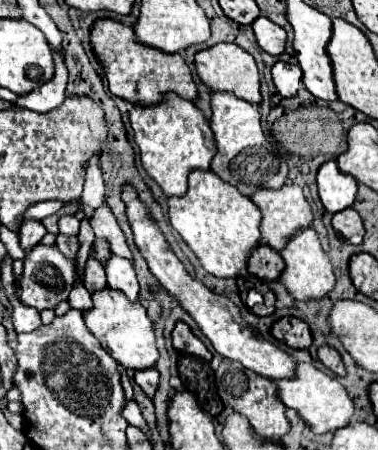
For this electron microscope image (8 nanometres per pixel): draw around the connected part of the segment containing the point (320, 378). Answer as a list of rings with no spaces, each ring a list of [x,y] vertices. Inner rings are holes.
[[[299,363],[297,367],[297,379],[293,381],[277,381],[275,383],[279,389],[279,397],[281,401],[295,409],[299,413],[299,417],[315,431],[315,433],[329,433],[329,431],[337,431],[345,425],[351,423],[355,405],[353,399],[349,397],[349,393],[345,391],[345,387],[329,377],[327,373],[323,373],[321,369],[313,367],[311,363]]]

